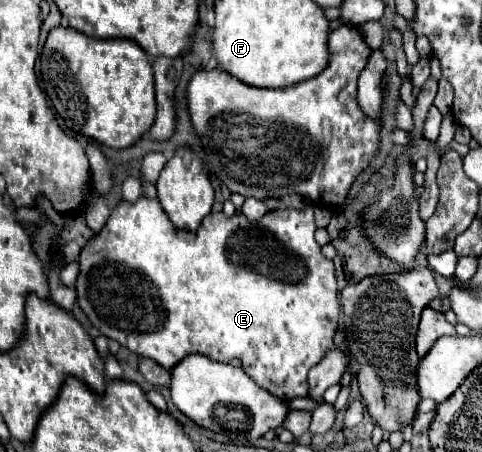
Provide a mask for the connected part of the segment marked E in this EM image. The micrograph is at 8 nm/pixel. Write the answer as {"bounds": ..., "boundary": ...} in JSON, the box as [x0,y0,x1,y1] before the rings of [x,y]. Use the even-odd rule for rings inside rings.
{"bounds":[77,196,339,400],"boundary":[[[141,196],[135,202],[121,200],[119,206],[111,212],[107,224],[103,230],[83,248],[79,262],[81,262],[81,272],[77,278],[77,302],[81,310],[87,314],[89,322],[99,328],[99,332],[111,340],[117,340],[121,346],[129,348],[133,354],[151,358],[163,368],[173,368],[177,366],[185,356],[189,354],[203,354],[211,360],[217,362],[229,362],[231,358],[239,358],[243,370],[267,392],[273,396],[279,396],[281,400],[293,400],[293,398],[303,398],[309,394],[309,382],[307,382],[307,372],[321,360],[321,356],[331,348],[333,344],[333,334],[337,330],[337,320],[339,320],[339,298],[337,298],[337,284],[335,284],[335,270],[333,262],[321,254],[321,246],[315,242],[315,222],[313,222],[313,206],[307,206],[303,210],[271,210],[269,216],[263,216],[261,220],[245,220],[243,214],[235,214],[227,218],[223,212],[211,212],[203,218],[199,230],[189,232],[189,230],[179,230],[175,228],[163,206],[159,204],[157,198],[147,198]]]}

